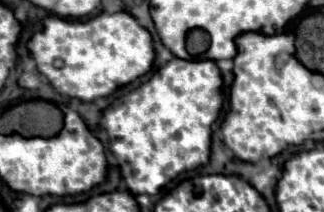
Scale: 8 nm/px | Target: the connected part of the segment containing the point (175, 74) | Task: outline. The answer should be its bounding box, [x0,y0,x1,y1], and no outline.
[101,59,223,195]

